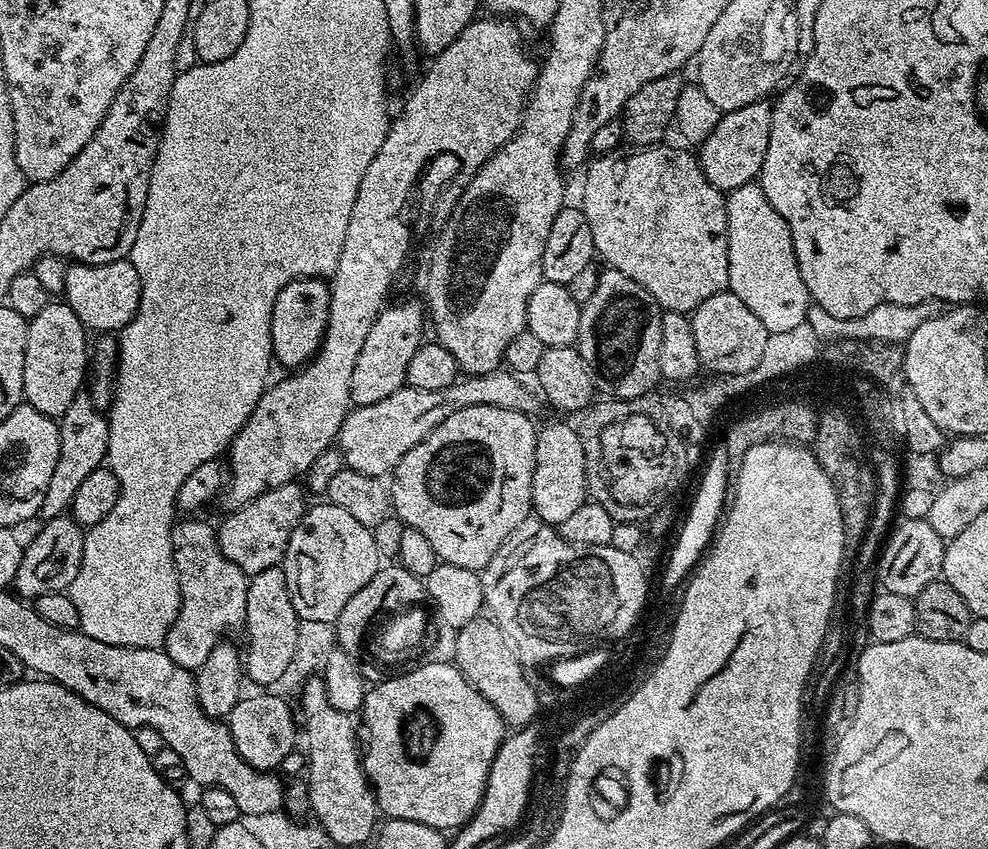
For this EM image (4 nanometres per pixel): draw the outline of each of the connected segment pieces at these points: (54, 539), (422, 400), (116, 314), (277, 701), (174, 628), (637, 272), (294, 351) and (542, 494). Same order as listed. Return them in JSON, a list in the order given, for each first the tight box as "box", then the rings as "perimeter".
[{"box":[14,514,85,602],"perimeter":[[[65,514],[45,520],[39,526],[40,533],[24,544],[22,562],[14,581],[15,595],[28,602],[35,602],[42,594],[67,590],[82,566],[85,529],[78,521]]]},{"box":[338,370,536,477],"perimeter":[[[497,370],[487,372],[485,376],[468,376],[464,381],[455,381],[444,389],[422,390],[405,386],[381,402],[357,405],[343,420],[338,437],[338,447],[344,455],[345,465],[362,474],[385,477],[437,425],[450,414],[466,410],[466,406],[498,406],[532,414],[536,400],[520,380],[523,379],[511,370]]]},{"box":[63,259,140,334],"perimeter":[[[131,259],[115,260],[109,264],[69,263],[63,299],[78,314],[85,329],[96,334],[118,334],[134,318],[140,305],[140,279]]]},{"box":[226,696,298,772],"perimeter":[[[248,696],[241,698],[226,717],[238,754],[260,772],[272,772],[298,744],[298,720],[294,708],[280,696]]]},{"box":[162,518,250,670],"perimeter":[[[184,518],[184,521],[181,519],[172,530],[172,557],[180,583],[180,609],[162,645],[164,652],[174,658],[178,666],[189,670],[200,668],[216,644],[229,635],[227,632],[239,633],[243,629],[246,618],[246,590],[250,579],[242,569],[234,566],[234,562],[230,562],[230,558],[220,552],[216,541],[216,528],[204,520],[196,519],[200,518]]]},{"box":[582,142,728,314],"perimeter":[[[668,142],[653,144],[652,147],[637,147],[625,156],[621,154],[600,154],[587,165],[588,173],[584,176],[584,201],[582,207],[586,214],[586,222],[590,222],[590,234],[594,238],[596,256],[604,259],[607,267],[616,268],[626,278],[634,278],[638,286],[647,290],[660,305],[661,309],[669,312],[682,312],[691,314],[699,304],[706,302],[706,298],[714,298],[714,294],[725,291],[728,288],[728,201],[725,193],[719,192],[706,178],[699,159],[687,152],[689,149],[671,148]]]},{"box":[272,276,331,370],"perimeter":[[[306,276],[286,285],[274,302],[272,311],[272,354],[284,370],[299,370],[315,356],[328,325],[331,291],[323,279]]]},{"box":[532,424,588,526],"perimeter":[[[548,424],[536,434],[536,457],[532,479],[532,511],[535,519],[559,526],[586,503],[584,491],[588,488],[588,468],[584,465],[586,453],[580,433],[568,424]]]}]

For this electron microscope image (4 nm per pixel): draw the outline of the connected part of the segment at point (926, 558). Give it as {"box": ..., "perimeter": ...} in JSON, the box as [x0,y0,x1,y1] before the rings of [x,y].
{"box":[878,520,946,597],"perimeter":[[[905,520],[891,529],[878,557],[878,584],[890,594],[915,597],[930,582],[941,579],[944,571],[946,541],[927,520]]]}

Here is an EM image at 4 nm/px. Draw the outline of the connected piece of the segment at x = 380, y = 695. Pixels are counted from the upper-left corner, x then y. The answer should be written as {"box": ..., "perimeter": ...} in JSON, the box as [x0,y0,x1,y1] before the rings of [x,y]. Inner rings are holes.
{"box":[362,662,506,830],"perimeter":[[[421,662],[409,672],[389,680],[373,683],[364,695],[364,728],[368,731],[368,748],[363,749],[362,759],[368,782],[376,793],[376,807],[387,819],[422,822],[441,830],[457,830],[475,814],[482,802],[487,786],[487,775],[498,748],[506,737],[504,719],[474,690],[474,686],[457,670],[455,663],[428,664]],[[415,708],[425,708],[436,719],[436,740],[424,759],[409,759],[405,752],[405,737],[400,736],[400,723]]]}

